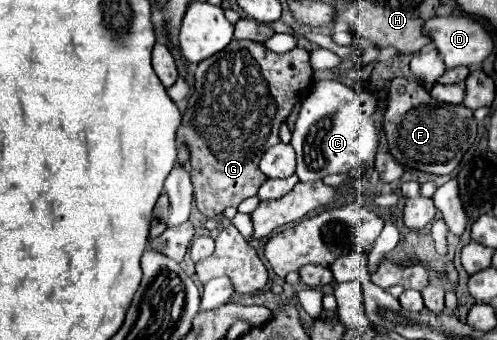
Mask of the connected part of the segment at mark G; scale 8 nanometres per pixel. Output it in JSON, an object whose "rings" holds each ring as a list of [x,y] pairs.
{"rings":[[[231,41],[223,51],[201,61],[195,69],[195,89],[187,99],[181,127],[177,131],[177,141],[187,143],[191,149],[191,183],[195,191],[197,209],[215,219],[227,207],[237,207],[247,197],[257,195],[259,187],[267,177],[259,171],[259,161],[263,153],[277,145],[279,127],[291,115],[295,103],[299,103],[313,83],[313,69],[309,65],[309,51],[295,47],[289,53],[277,55],[263,49],[261,43],[253,41]]]}

